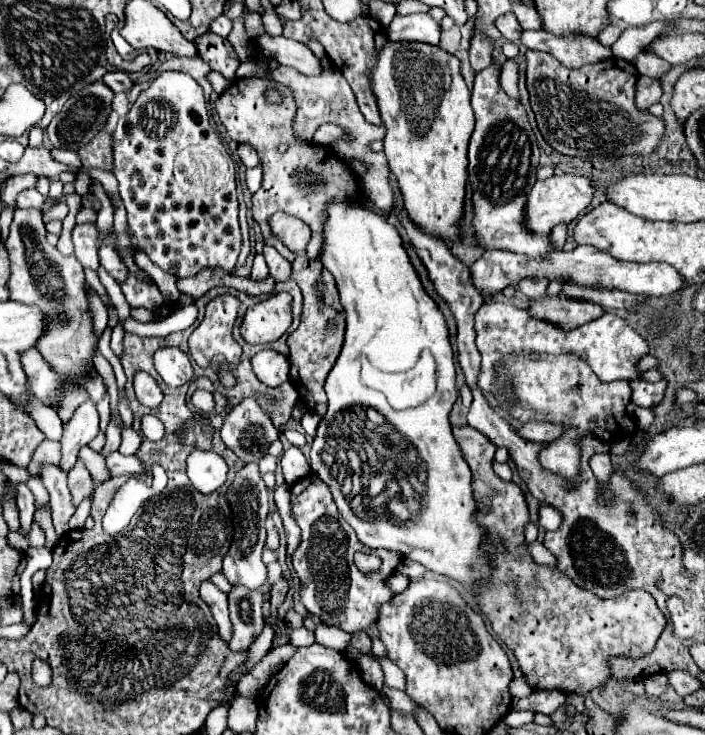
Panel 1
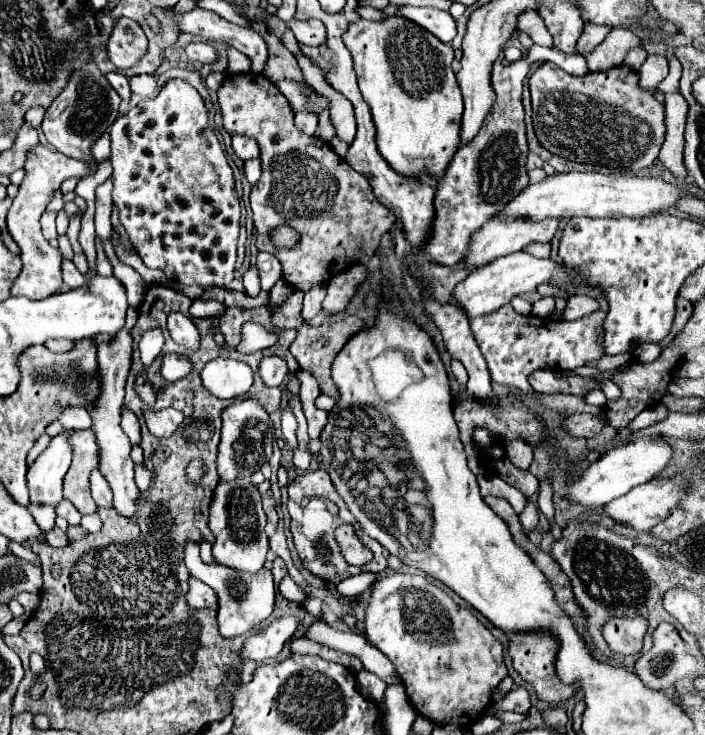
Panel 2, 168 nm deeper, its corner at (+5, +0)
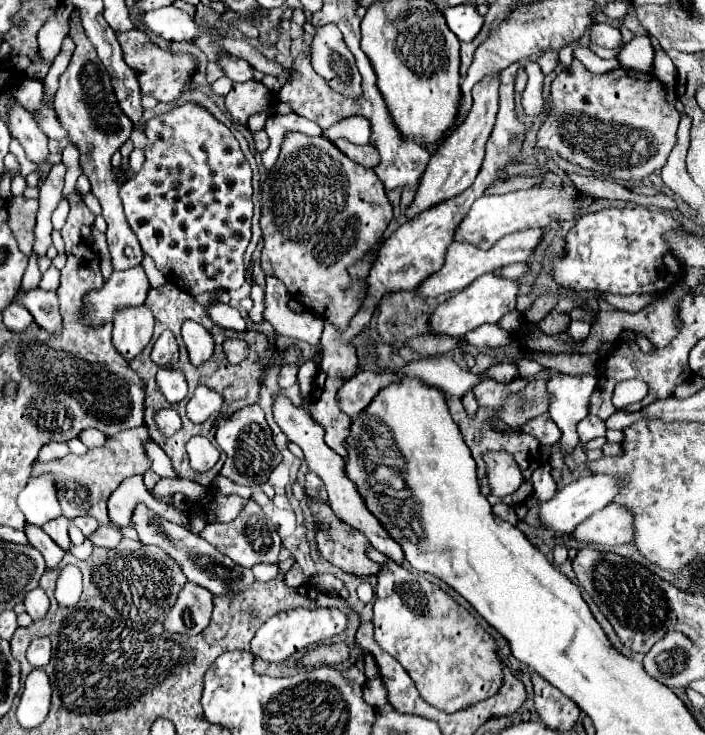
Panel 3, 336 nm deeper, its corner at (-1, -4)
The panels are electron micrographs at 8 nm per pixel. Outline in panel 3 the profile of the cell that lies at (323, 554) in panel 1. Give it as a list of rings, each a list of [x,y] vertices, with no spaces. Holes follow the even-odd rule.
[[[315,500],[311,514],[331,526],[329,534],[325,530],[317,530],[317,546],[321,556],[355,576],[375,576],[379,572],[379,564],[369,560],[365,554],[369,542],[361,532],[339,522],[331,508],[321,500]]]

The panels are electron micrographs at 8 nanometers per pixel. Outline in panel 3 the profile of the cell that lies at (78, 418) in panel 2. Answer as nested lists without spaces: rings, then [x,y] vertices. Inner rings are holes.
[[[87,430],[87,432],[81,432],[81,442],[87,446],[87,448],[97,448],[97,446],[103,446],[107,436],[99,430]]]

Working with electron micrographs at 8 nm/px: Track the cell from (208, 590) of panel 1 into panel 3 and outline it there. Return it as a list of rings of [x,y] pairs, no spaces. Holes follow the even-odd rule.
[[[187,582],[167,614],[163,628],[173,634],[195,636],[207,628],[213,612],[213,594],[207,588]]]

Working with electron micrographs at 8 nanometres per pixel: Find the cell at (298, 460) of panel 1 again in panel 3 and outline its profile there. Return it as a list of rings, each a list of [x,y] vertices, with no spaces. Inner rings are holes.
[[[313,358],[305,360],[305,364],[299,368],[299,386],[301,386],[301,394],[311,392],[313,382],[317,376],[317,364],[313,362]]]

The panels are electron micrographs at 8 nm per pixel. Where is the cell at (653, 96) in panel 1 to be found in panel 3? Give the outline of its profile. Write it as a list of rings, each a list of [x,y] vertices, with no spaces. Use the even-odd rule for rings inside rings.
[[[646,31],[646,35],[650,38],[652,42],[652,46],[654,48],[654,63],[655,66],[655,76],[663,82],[663,84],[675,84],[675,74],[677,74],[677,70],[675,70],[675,66],[673,66],[673,62],[671,62],[671,58],[659,48],[658,41]]]

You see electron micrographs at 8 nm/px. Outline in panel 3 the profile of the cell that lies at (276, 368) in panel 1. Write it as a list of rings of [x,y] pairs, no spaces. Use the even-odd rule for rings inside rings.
[[[285,364],[281,368],[281,374],[279,374],[279,386],[281,388],[289,388],[297,382],[297,366],[295,364]]]

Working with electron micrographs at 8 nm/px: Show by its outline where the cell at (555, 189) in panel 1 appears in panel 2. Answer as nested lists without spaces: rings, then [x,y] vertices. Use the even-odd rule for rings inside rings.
[[[491,218],[479,232],[473,234],[473,244],[471,250],[465,258],[463,264],[471,264],[473,268],[483,266],[499,256],[507,256],[511,252],[523,250],[527,244],[531,242],[549,242],[559,226],[561,220],[541,220],[537,224],[533,224],[533,220],[505,220],[505,218]]]

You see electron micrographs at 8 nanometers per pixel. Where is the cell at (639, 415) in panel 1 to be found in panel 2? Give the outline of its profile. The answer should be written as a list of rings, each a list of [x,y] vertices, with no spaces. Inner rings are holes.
[[[601,379],[601,389],[608,400],[617,400],[621,397],[621,391],[610,379]]]

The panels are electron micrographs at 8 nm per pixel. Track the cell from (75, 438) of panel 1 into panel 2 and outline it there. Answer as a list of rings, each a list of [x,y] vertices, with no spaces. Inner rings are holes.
[[[63,430],[57,434],[47,450],[29,466],[27,486],[31,502],[57,506],[61,500],[61,484],[73,460],[73,446],[69,444],[73,432],[75,430]]]

